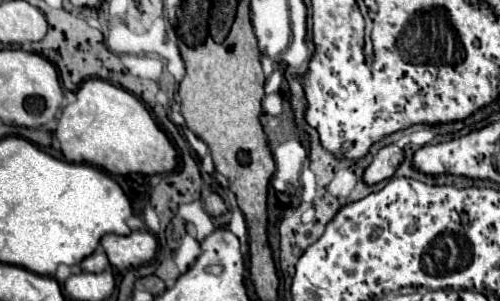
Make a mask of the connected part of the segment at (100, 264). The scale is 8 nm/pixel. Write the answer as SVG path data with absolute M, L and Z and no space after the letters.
M101 251L89 255L89 257L83 259L83 263L81 263L81 269L89 271L89 273L99 273L99 271L105 271L107 267L109 267L109 259L107 259L107 255L103 255Z

